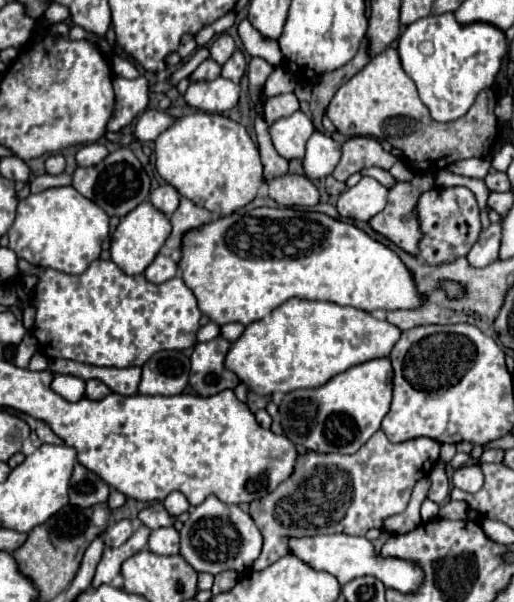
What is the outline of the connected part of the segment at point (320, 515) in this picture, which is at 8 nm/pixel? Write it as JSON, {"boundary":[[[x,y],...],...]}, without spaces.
{"boundary":[[[377,430],[355,454],[317,454],[307,452],[301,454],[293,474],[279,484],[273,492],[265,498],[253,500],[249,514],[255,520],[261,536],[263,536],[263,550],[261,556],[255,560],[251,570],[263,570],[271,566],[281,556],[289,554],[289,538],[303,538],[303,536],[317,536],[317,534],[351,534],[351,536],[365,536],[367,530],[379,528],[383,530],[383,522],[389,516],[401,514],[411,498],[411,490],[417,480],[429,476],[433,462],[439,460],[439,442],[433,438],[413,438],[401,444],[393,444],[387,436]]]}

